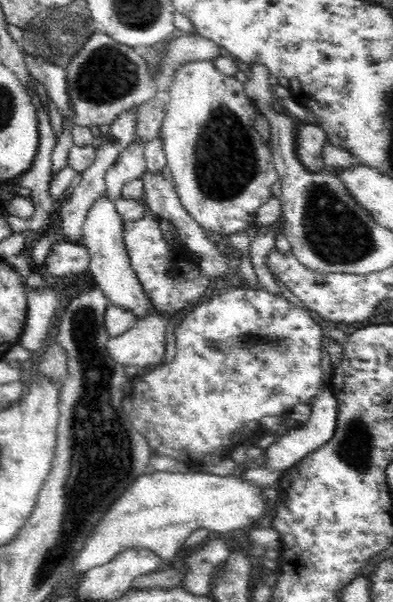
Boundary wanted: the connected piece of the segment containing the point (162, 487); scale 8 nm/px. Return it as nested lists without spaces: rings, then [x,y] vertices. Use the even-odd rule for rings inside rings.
[[[150,470],[136,478],[113,502],[86,539],[82,550],[74,557],[70,569],[84,575],[90,568],[112,562],[118,554],[128,548],[147,548],[153,550],[164,562],[176,563],[178,552],[182,551],[186,538],[195,531],[206,529],[212,535],[222,536],[232,530],[240,530],[244,526],[254,524],[266,512],[266,508],[272,508],[265,501],[261,488],[262,486],[247,483],[233,475],[218,476],[200,471],[170,473]]]

